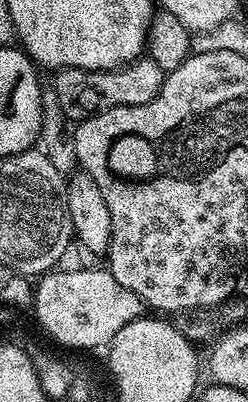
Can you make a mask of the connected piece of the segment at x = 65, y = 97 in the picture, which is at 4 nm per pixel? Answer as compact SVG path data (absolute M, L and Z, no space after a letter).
M139 58L130 64L123 64L121 68L63 68L55 71L53 76L54 101L58 103L63 114L75 122L87 120L104 110L120 106L144 106L144 102L152 102L152 98L160 94L160 86L166 81L166 73L149 58Z

